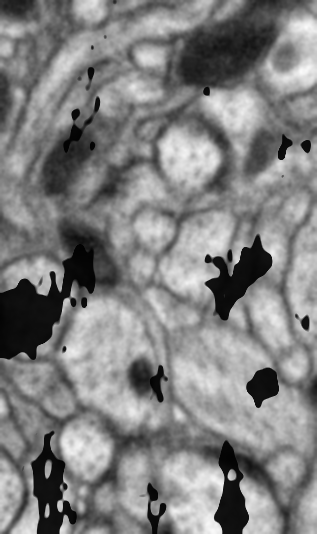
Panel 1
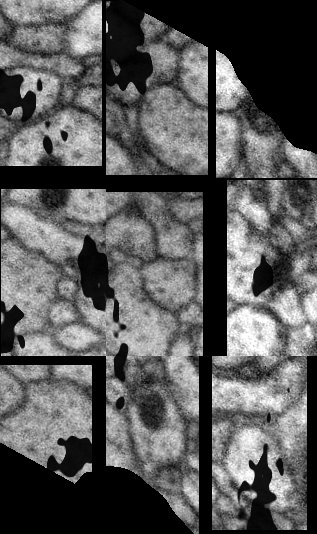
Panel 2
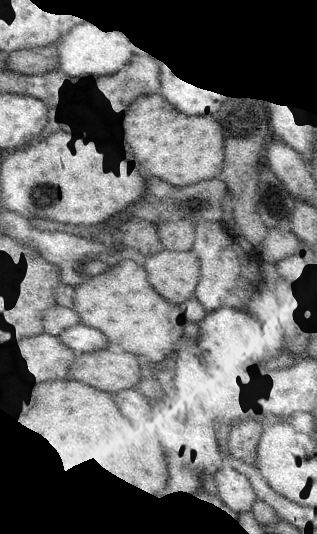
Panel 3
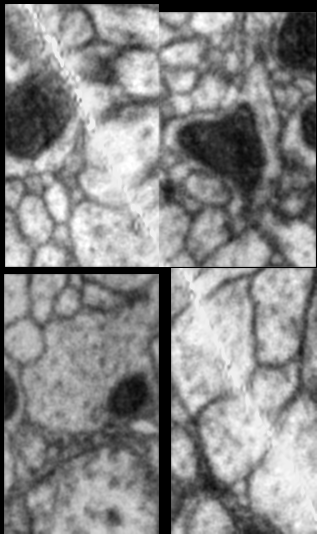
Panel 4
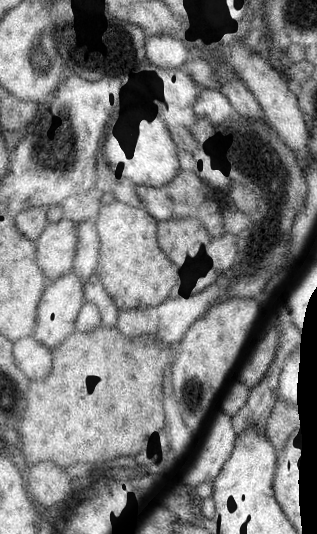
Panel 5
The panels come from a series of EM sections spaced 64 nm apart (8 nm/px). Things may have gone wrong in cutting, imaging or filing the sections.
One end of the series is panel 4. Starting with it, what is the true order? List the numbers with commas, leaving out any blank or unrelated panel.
4, 5, 1, 3, 2

